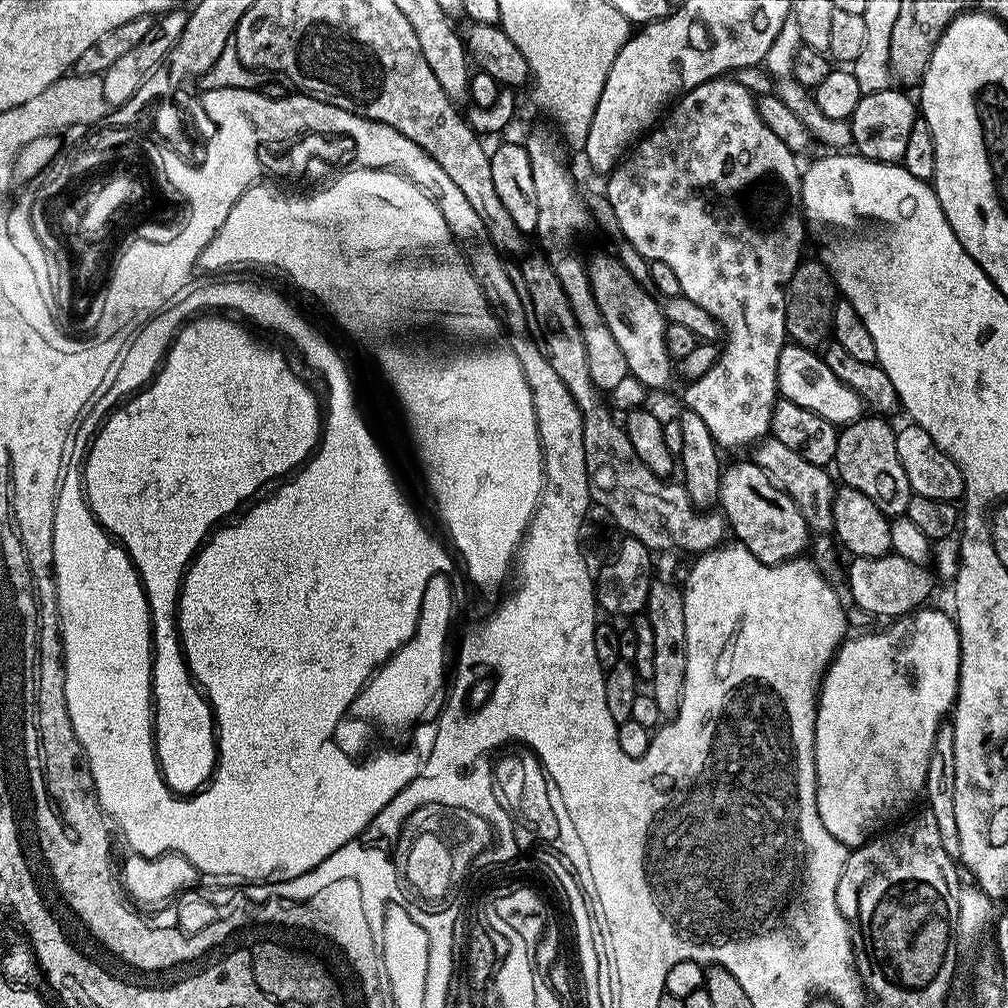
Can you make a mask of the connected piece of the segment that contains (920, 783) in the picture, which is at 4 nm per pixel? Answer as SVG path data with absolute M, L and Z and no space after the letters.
M921 607L919 610L897 619L885 632L868 632L865 636L856 636L848 640L833 655L828 671L822 677L820 694L816 706L816 762L814 765L814 808L820 811L820 820L824 828L836 840L841 840L845 849L861 848L866 839L864 833L864 812L872 816L883 810L887 804L896 800L896 784L904 792L916 792L925 787L928 778L928 760L932 749L936 747L936 738L941 731L940 719L947 717L956 702L956 691L960 686L960 632L951 615L939 612L936 608Z

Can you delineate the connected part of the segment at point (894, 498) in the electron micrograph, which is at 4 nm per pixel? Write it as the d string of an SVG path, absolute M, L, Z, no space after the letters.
M868 414L853 424L843 425L836 438L834 468L838 476L840 471L845 489L866 494L866 498L873 500L885 516L900 518L907 513L914 493L906 478L906 470L902 470L900 459L896 456L897 429L891 428L884 420L887 419Z

